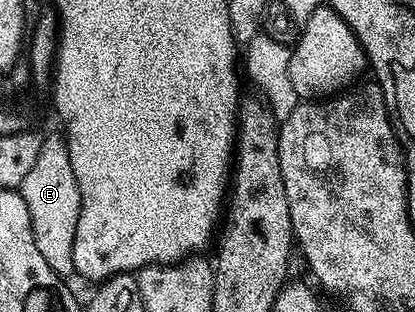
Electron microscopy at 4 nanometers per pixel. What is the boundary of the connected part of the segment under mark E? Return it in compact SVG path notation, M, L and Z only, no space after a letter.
M56 132L43 138L37 164L33 164L33 168L17 189L29 208L37 252L41 252L45 264L49 264L53 272L60 276L74 275L73 240L77 236L77 220L81 216L81 188L77 184L77 176L73 176L67 140L62 133Z

